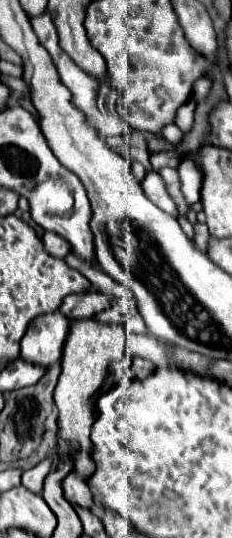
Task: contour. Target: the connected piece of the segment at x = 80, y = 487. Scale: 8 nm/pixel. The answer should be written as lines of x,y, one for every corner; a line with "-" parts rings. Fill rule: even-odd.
72,472
72,474
64,480
64,494
66,494
66,500
72,502
72,504
78,504
78,506
82,506
82,508
86,508
86,510
92,510
92,508
94,508
92,492
90,492
88,484
78,478
76,472

